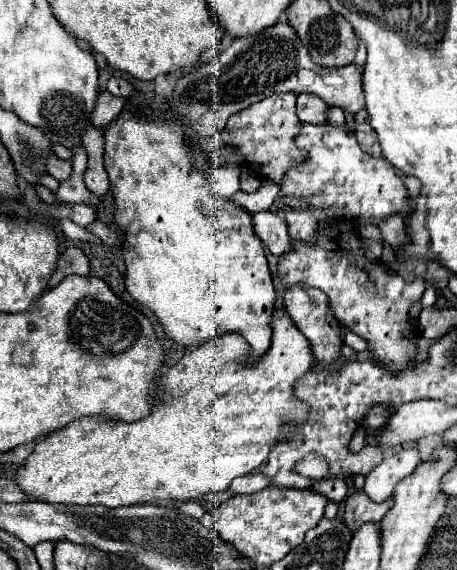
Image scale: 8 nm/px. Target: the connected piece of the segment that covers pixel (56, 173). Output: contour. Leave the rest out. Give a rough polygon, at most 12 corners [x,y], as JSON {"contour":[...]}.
{"contour":[[48,158],[46,170],[58,182],[72,176],[72,162]]}

